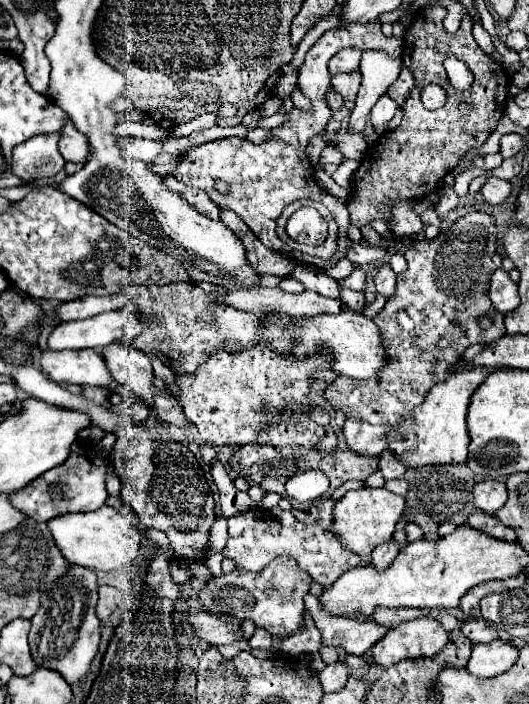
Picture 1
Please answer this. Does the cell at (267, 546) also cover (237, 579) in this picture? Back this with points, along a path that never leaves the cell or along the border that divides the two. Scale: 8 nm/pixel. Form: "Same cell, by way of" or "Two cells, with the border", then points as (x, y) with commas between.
Two cells, with the border (236, 568), (244, 569), (246, 572), (262, 571), (275, 557), (288, 555), (296, 559), (300, 568), (309, 573), (314, 580)

